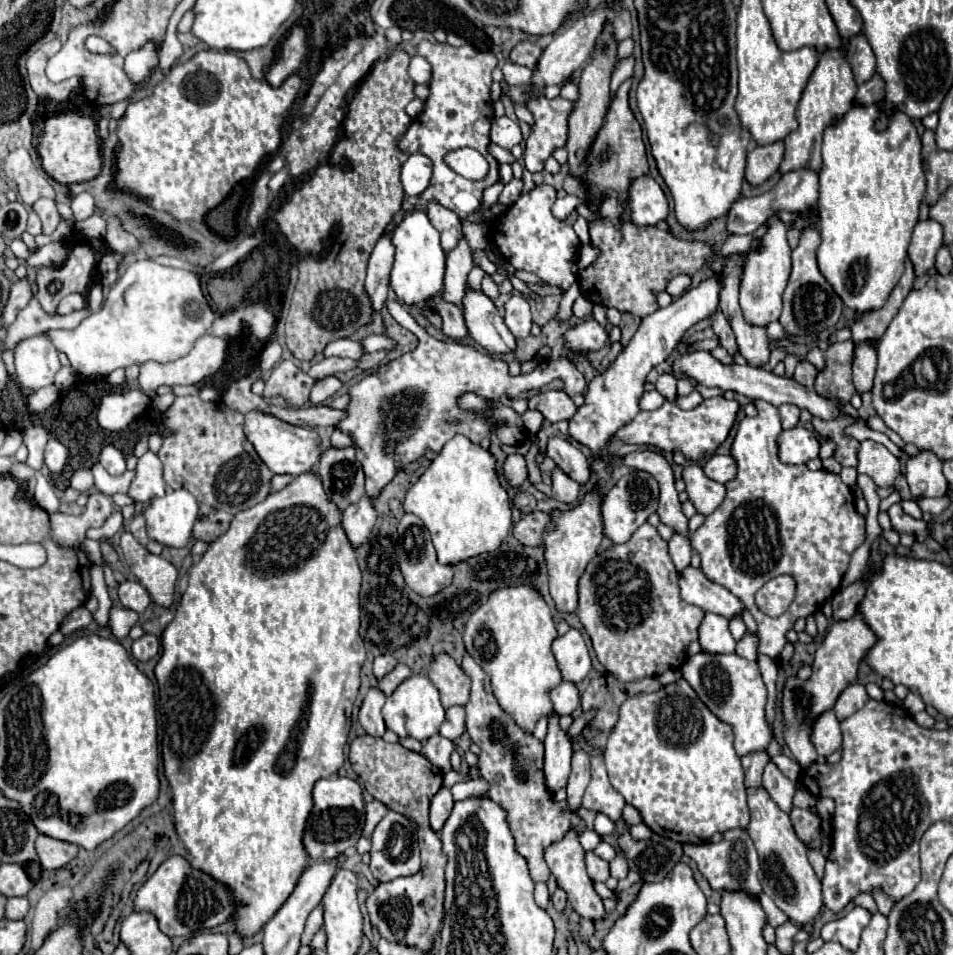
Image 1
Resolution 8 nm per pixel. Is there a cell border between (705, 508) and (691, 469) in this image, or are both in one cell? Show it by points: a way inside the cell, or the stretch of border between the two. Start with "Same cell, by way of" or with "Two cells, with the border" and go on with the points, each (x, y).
Same cell, by way of (700, 490)

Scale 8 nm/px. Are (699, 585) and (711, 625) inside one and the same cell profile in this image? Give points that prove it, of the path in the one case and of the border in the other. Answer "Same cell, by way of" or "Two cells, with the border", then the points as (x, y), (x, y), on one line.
Two cells, with the border (705, 613), (713, 612), (714, 614), (719, 614), (725, 616), (729, 621)

